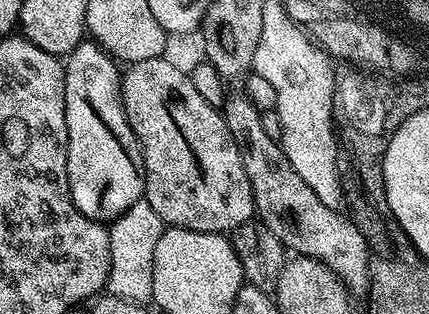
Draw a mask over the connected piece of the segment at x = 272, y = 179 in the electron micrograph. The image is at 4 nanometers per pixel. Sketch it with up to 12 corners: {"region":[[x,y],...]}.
{"region":[[248,91],[224,97],[256,219],[290,253],[322,260],[354,297],[369,248],[319,202]]}

